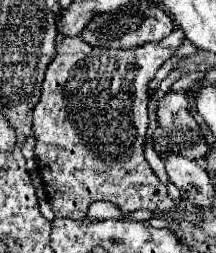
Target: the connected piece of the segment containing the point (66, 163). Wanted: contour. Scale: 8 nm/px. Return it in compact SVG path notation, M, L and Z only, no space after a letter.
M174 21L174 31L166 39L132 51L92 47L80 37L64 37L58 41L56 57L46 69L40 103L34 109L34 159L38 161L38 173L56 217L86 219L88 207L94 201L110 201L122 213L138 209L168 213L174 209L166 185L160 183L144 157L144 139L148 127L148 83L184 39L186 35L182 33L182 27Z

